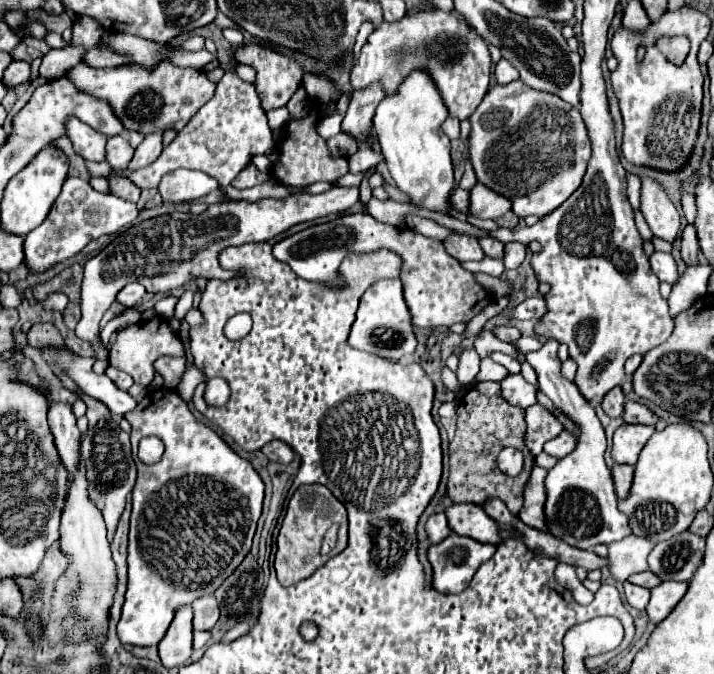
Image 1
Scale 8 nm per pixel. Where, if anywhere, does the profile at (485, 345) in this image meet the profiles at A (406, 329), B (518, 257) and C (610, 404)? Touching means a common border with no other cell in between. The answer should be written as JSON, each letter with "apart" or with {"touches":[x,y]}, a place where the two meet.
{"A":"apart","B":"apart","C":"apart"}

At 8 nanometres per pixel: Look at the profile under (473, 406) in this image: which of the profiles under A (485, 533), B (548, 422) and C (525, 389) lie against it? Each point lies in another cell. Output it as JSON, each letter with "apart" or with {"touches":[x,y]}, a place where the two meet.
{"A":{"touches":[468,502]},"B":{"touches":[525,435]},"C":{"touches":[507,401]}}

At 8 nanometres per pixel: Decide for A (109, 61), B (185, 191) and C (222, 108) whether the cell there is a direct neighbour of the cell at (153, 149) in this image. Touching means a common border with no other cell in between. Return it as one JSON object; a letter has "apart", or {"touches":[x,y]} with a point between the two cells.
{"A":"apart","B":"apart","C":{"touches":[148,164]}}

